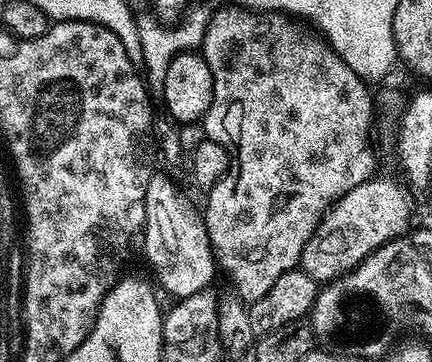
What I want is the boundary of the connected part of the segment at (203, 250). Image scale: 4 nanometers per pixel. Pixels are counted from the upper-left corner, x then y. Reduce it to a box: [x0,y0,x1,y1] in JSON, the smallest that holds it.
[142,172,218,299]

